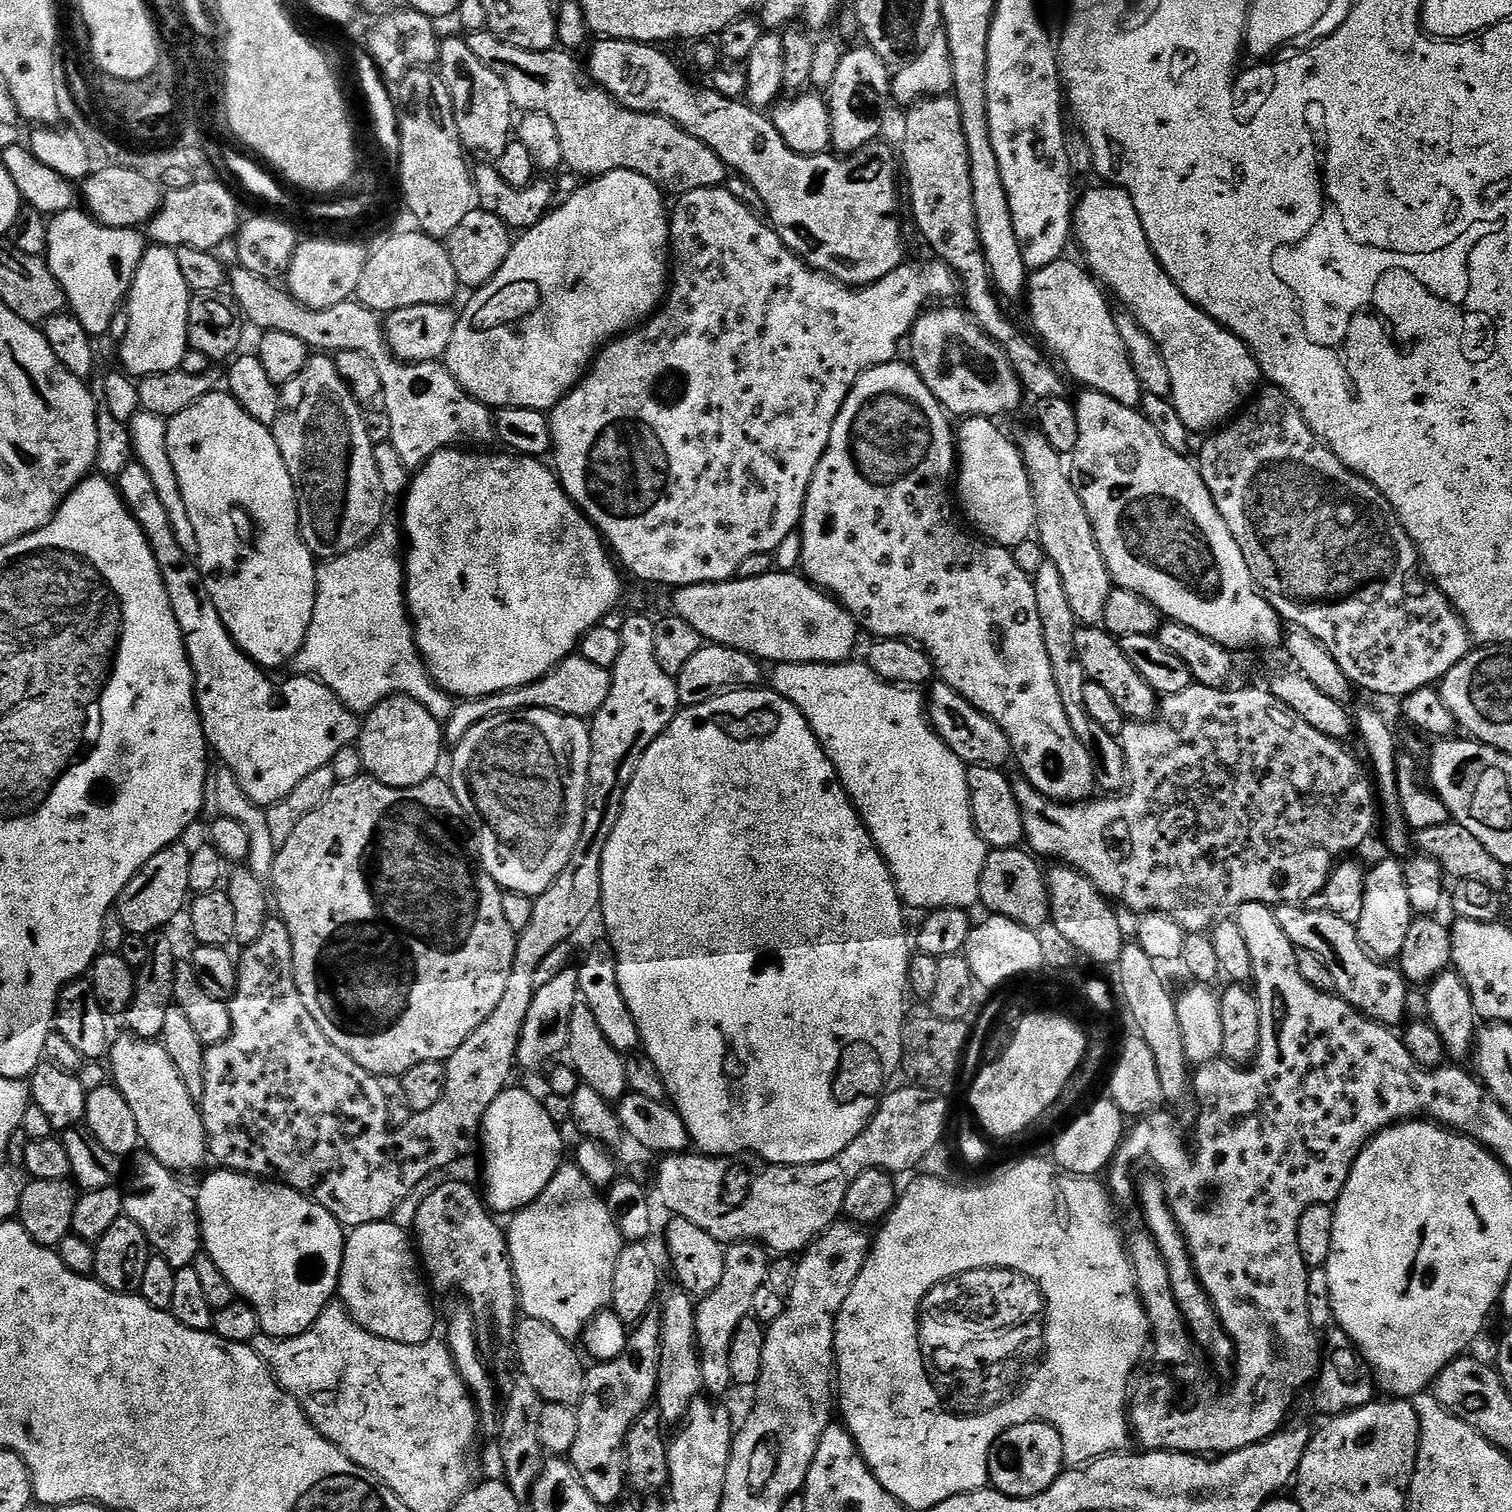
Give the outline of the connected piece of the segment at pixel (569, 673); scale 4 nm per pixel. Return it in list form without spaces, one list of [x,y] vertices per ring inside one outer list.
[[[573,654],[536,683],[530,683],[509,692],[500,692],[496,696],[483,696],[477,700],[460,700],[448,721],[443,725],[444,738],[449,745],[455,746],[462,742],[462,738],[466,738],[466,734],[478,722],[491,716],[524,711],[528,708],[550,709],[565,716],[586,720],[595,716],[598,709],[604,705],[610,685],[612,685],[612,678],[609,669],[599,668],[581,654]]]

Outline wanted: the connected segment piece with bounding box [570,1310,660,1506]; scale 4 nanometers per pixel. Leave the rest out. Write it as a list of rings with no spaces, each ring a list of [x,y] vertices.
[[[653,1310],[635,1325],[618,1358],[593,1363],[584,1373],[584,1393],[576,1408],[578,1438],[574,1438],[570,1462],[594,1502],[601,1506],[615,1505],[623,1497],[624,1488],[626,1492],[624,1443],[636,1419],[653,1407],[659,1361],[660,1312]]]

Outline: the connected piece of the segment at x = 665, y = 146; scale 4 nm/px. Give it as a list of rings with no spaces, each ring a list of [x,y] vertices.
[[[487,30],[473,32],[467,37],[470,50],[474,50],[477,58],[485,64],[498,78],[502,78],[506,91],[510,93],[513,109],[521,113],[537,112],[546,114],[552,119],[558,129],[558,138],[562,141],[563,167],[584,176],[580,178],[595,178],[605,176],[618,170],[637,172],[642,174],[667,195],[681,196],[702,188],[721,187],[728,178],[728,169],[725,167],[716,152],[710,150],[700,139],[694,138],[688,132],[678,127],[672,120],[661,116],[635,112],[632,109],[621,107],[614,97],[609,96],[602,88],[584,85],[585,77],[582,68],[576,65],[571,51],[553,50],[550,52],[531,52],[522,50],[518,46],[510,46],[504,40],[499,40]]]

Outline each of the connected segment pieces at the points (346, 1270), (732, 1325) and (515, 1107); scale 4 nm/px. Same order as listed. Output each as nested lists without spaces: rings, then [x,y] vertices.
[[[381,1222],[347,1233],[338,1296],[362,1330],[406,1346],[433,1339],[436,1308],[428,1292],[430,1288],[422,1275],[417,1249],[407,1231],[392,1222]]]
[[[741,1242],[727,1245],[725,1270],[722,1282],[696,1304],[696,1348],[700,1351],[702,1382],[709,1397],[720,1398],[727,1388],[733,1387],[730,1374],[730,1342],[734,1342],[734,1330],[742,1318],[753,1315],[756,1295],[768,1280],[770,1253],[763,1244]]]
[[[508,1086],[491,1102],[484,1116],[482,1144],[488,1147],[486,1200],[493,1213],[515,1214],[539,1201],[549,1182],[561,1171],[564,1136],[560,1132],[561,1125],[550,1118],[543,1099],[524,1088]]]

